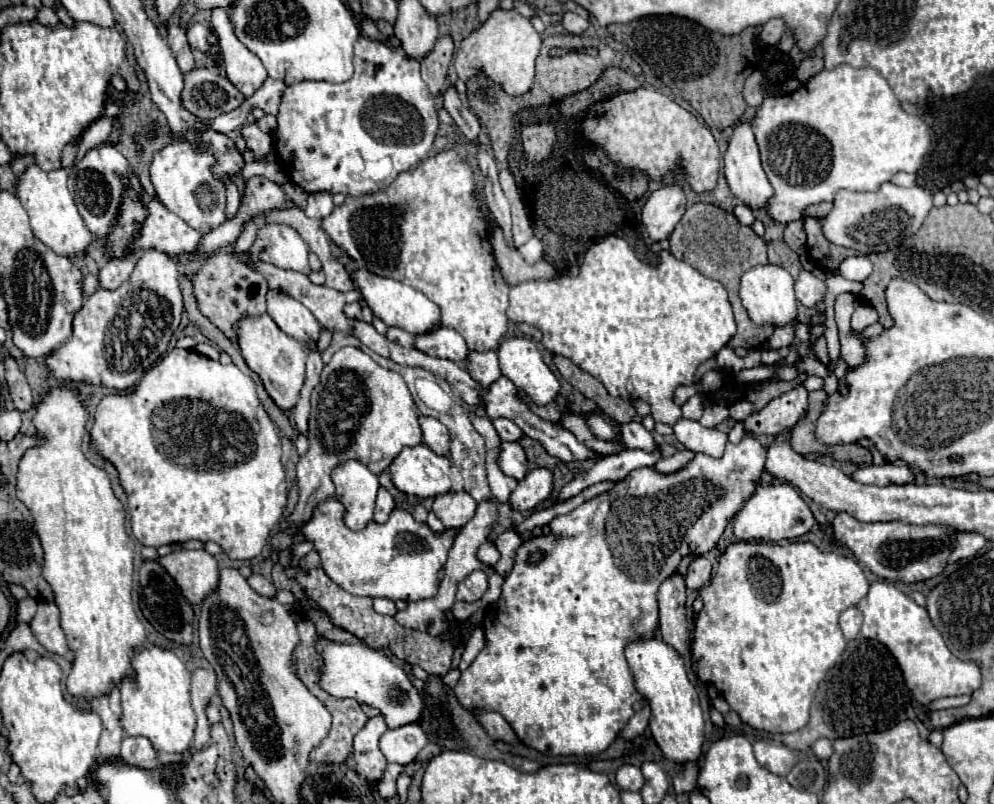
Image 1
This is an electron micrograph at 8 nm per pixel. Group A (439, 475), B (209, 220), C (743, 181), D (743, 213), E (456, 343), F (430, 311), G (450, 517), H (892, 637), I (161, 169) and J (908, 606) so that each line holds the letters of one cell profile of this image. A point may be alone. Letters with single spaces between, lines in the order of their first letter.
A
B I
C
D
E
F
G
H J

